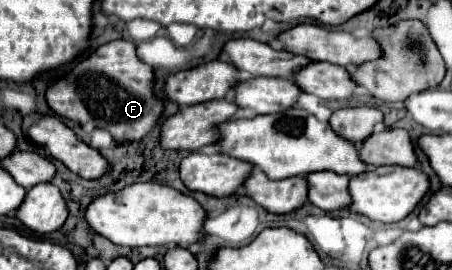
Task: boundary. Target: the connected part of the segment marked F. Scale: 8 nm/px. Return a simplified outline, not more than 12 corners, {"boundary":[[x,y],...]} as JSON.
{"boundary":[[113,40],[49,84],[53,112],[141,140],[163,112],[153,68]]}

